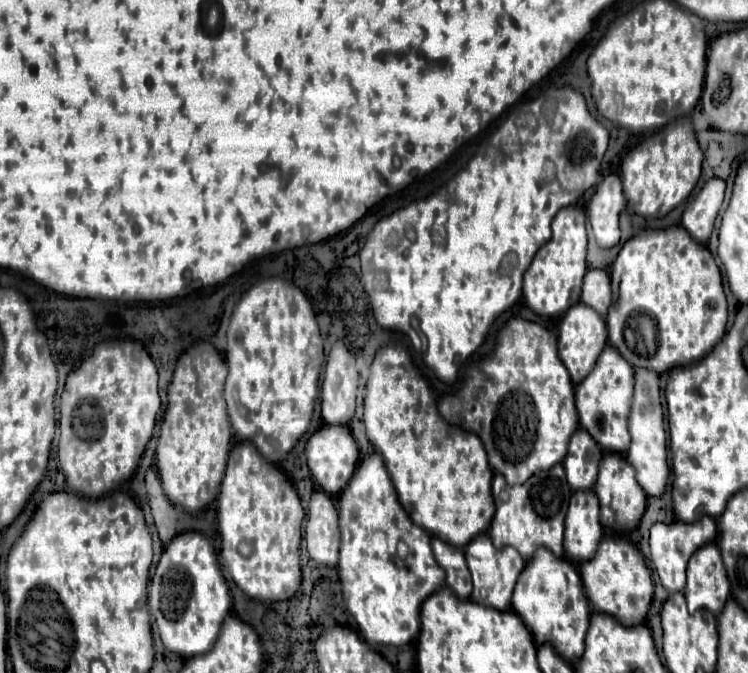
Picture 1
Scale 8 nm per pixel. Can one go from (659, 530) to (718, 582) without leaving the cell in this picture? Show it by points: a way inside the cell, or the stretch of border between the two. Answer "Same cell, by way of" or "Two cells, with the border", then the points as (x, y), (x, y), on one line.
Two cells, with the border (684, 592), (686, 568), (691, 555), (699, 547), (705, 545), (705, 543), (715, 541)

